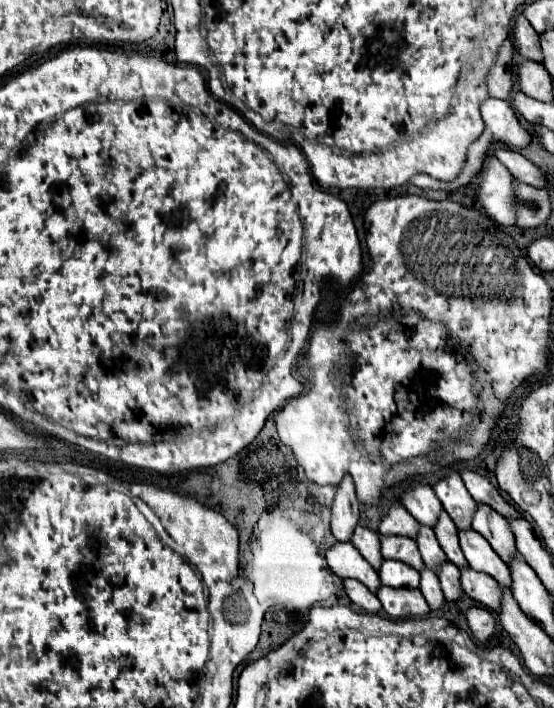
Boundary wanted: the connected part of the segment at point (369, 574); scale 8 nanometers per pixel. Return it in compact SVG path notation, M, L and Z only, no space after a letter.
M336 542L328 550L328 566L330 570L340 576L340 578L354 578L368 586L372 592L380 588L380 578L378 572L362 558L362 554L352 546L352 544L340 544Z

